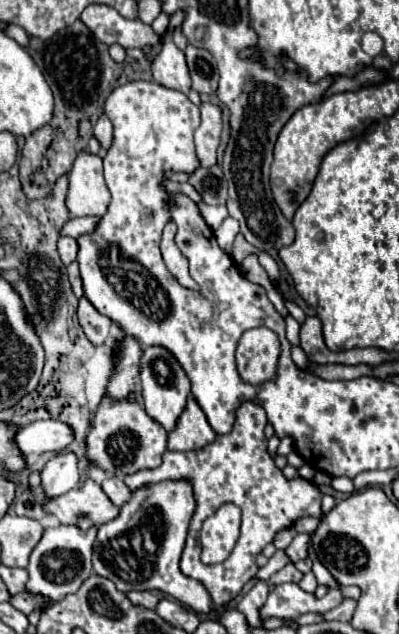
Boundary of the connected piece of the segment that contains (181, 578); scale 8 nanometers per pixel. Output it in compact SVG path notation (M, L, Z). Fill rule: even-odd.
M167 479L161 483L143 485L133 491L131 499L119 509L119 515L107 523L103 523L97 531L93 569L97 575L111 579L119 591L163 591L181 603L189 605L197 613L209 613L215 605L207 595L201 583L195 583L191 577L183 575L179 569L181 551L185 547L187 527L195 513L195 497L193 485L189 479ZM153 513L153 533L147 531L147 539L139 539L135 545L135 533L139 523Z

